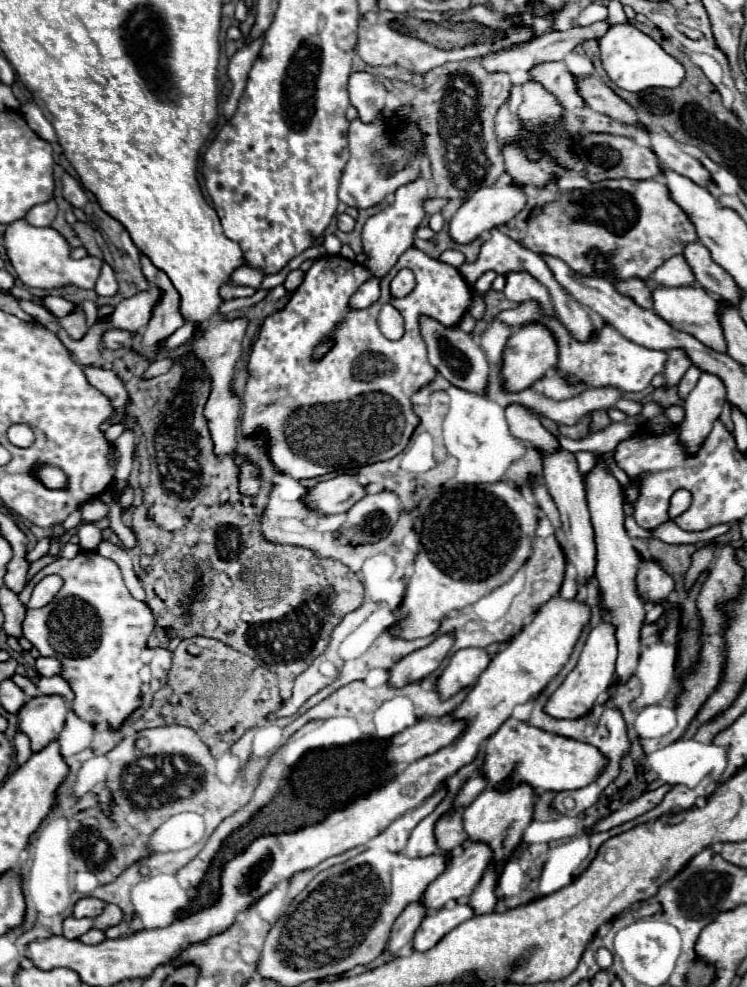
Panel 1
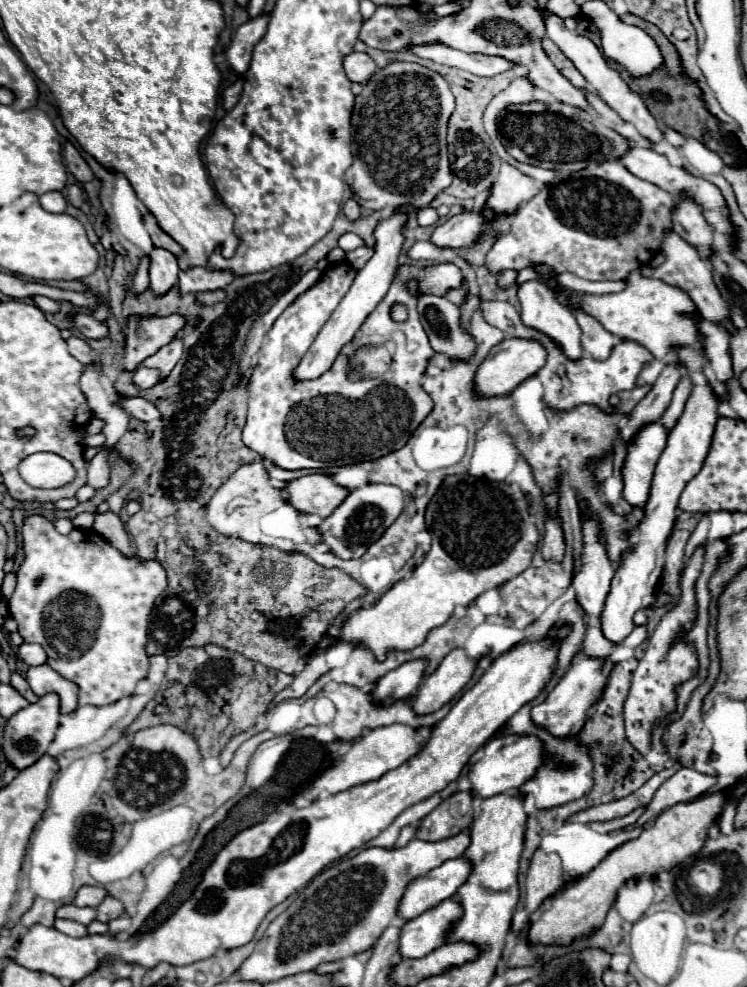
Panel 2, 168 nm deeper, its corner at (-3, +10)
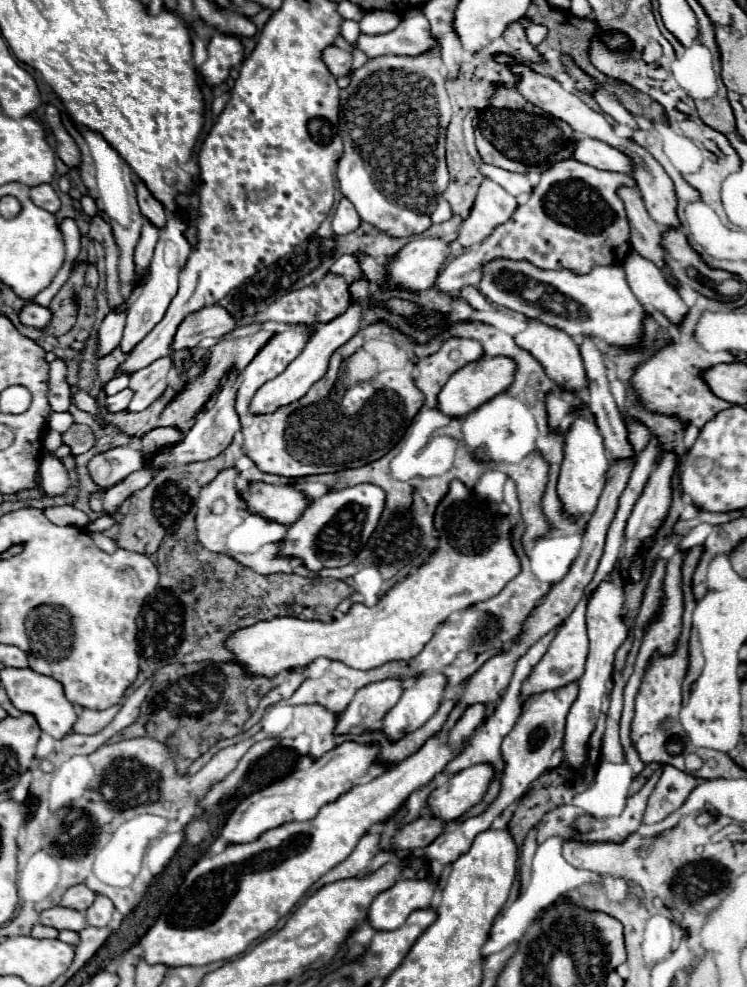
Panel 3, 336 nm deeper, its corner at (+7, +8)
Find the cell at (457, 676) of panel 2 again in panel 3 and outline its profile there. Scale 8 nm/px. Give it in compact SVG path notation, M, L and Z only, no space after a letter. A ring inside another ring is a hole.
M426 673L418 677L412 687L404 689L400 701L386 713L380 731L386 733L390 741L398 741L398 737L422 727L436 713L444 689L446 677L442 673Z

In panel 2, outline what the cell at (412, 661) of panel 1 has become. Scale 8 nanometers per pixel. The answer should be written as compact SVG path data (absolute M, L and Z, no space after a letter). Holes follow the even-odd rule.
M414 659L388 671L374 687L374 701L388 705L396 699L414 697L418 691L418 683L424 677L426 665L428 659Z

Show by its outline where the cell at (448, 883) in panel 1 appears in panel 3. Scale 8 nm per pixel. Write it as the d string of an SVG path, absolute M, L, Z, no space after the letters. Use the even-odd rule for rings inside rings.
M398 879L390 889L382 891L368 909L368 923L376 931L394 931L412 911L426 909L436 891L432 879Z

